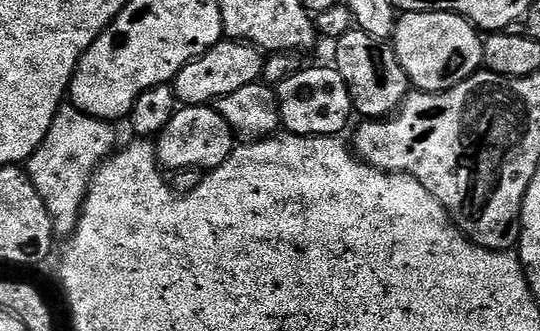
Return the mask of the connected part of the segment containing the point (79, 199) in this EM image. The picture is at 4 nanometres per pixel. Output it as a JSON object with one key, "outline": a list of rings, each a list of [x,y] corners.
{"outline":[[[65,103],[55,114],[45,141],[28,159],[25,170],[45,202],[58,238],[70,238],[75,231],[96,169],[116,150],[118,141],[114,127],[108,120],[91,118],[84,111]]]}

